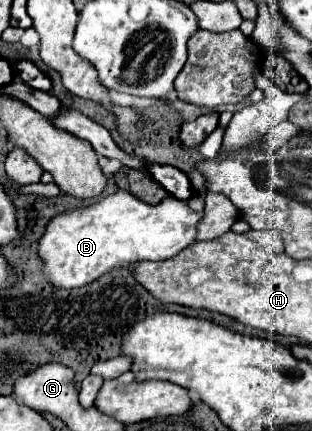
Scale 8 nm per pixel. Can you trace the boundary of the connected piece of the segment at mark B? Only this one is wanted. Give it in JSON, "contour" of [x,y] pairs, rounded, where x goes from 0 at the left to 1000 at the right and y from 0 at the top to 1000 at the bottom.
{"contour":[[[401,441],[330,455],[304,473],[196,492],[151,515],[119,561],[138,640],[176,668],[260,668],[401,613],[554,599],[625,561],[625,524],[644,501],[644,492],[606,487],[599,469],[554,455],[503,478],[465,473]]]}

